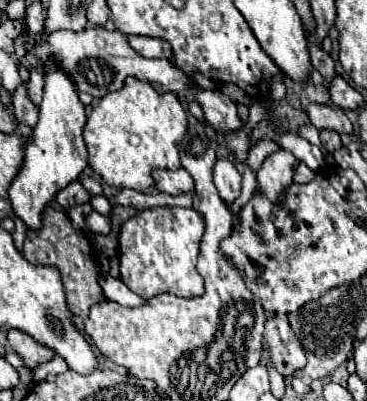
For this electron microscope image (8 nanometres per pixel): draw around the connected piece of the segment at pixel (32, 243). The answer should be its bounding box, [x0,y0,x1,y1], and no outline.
[23,206,105,320]

